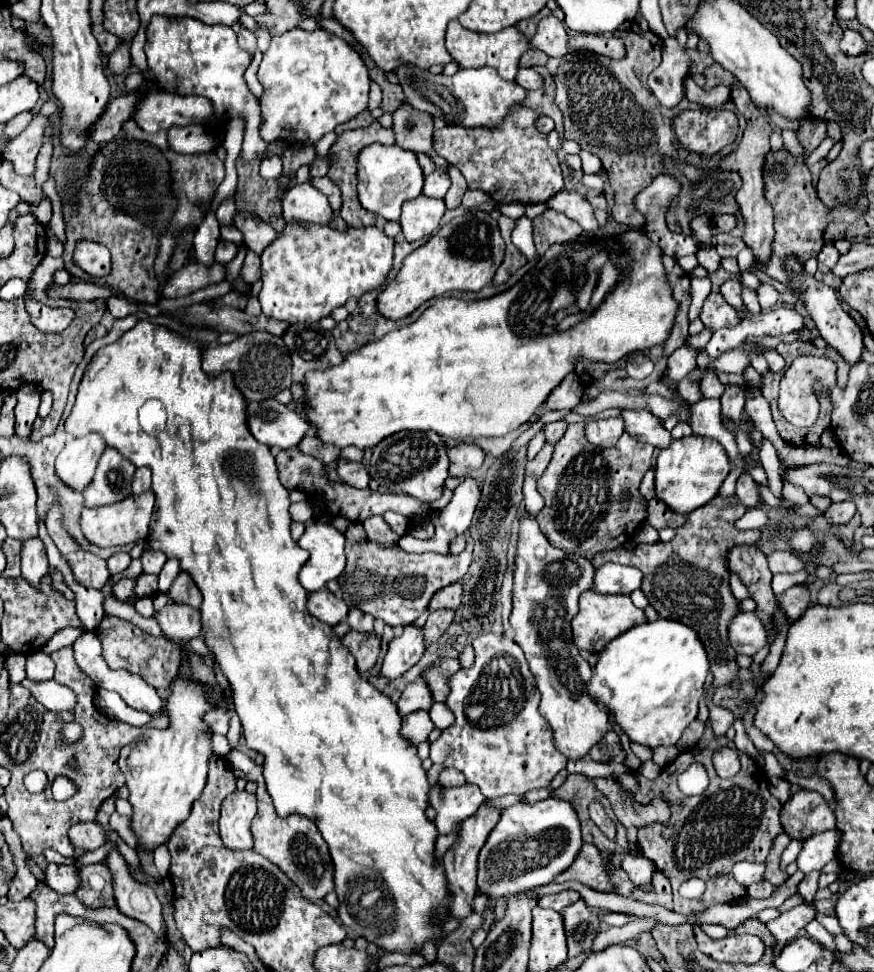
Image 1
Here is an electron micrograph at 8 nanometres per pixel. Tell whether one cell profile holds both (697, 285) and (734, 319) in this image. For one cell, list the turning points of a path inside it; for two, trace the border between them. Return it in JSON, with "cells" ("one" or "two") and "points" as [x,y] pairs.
{"cells":"two","points":[[700,318],[702,307],[704,306],[706,299],[708,299],[710,293],[714,291]]}

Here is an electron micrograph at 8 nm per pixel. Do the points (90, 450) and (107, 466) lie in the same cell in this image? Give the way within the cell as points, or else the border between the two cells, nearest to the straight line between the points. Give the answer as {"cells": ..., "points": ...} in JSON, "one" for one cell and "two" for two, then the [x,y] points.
{"cells":"two","points":[[82,492],[92,481],[98,461],[104,454],[107,446]]}

